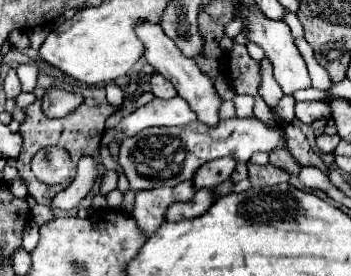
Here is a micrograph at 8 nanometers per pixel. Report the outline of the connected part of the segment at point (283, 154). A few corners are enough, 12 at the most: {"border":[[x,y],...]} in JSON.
{"border":[[289,149],[269,153],[269,163],[289,173],[289,183],[309,191],[299,181],[301,165],[289,157]]}

